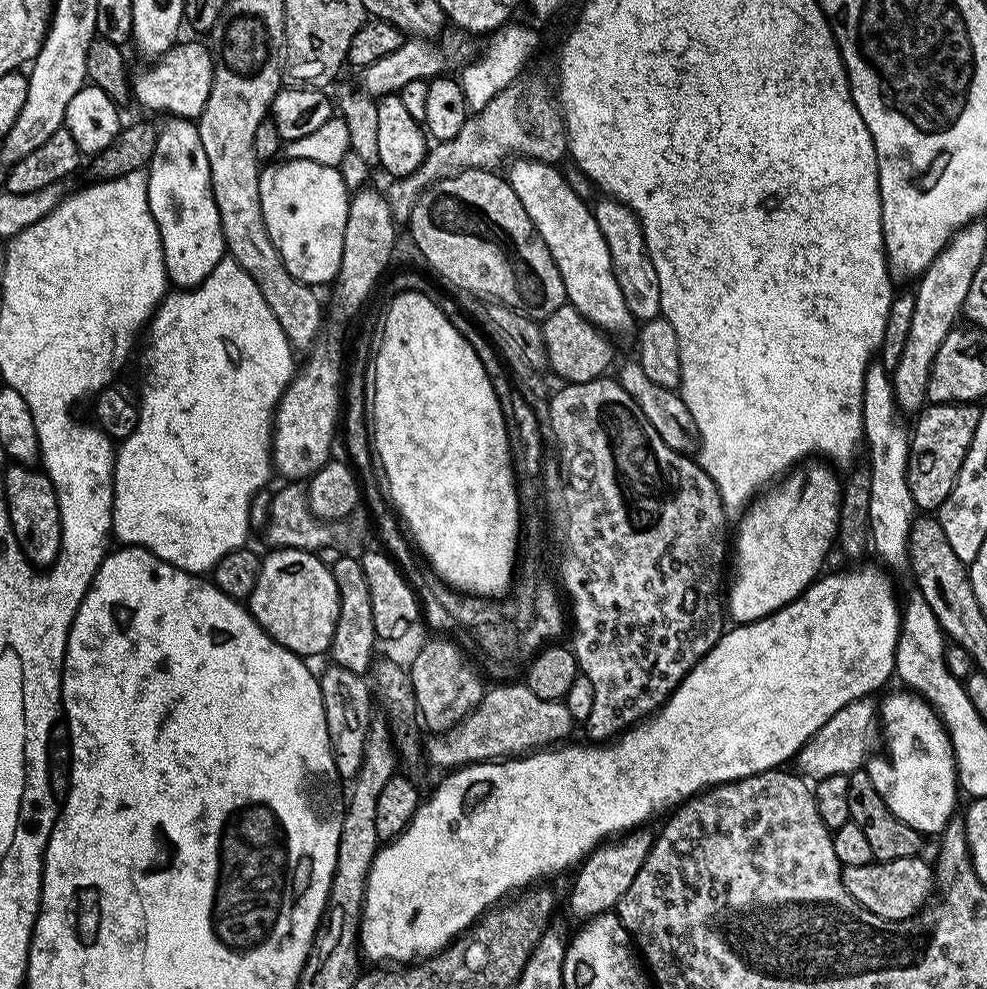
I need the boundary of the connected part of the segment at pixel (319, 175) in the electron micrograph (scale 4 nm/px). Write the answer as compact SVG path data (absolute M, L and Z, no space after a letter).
M285 159L283 163L277 163L276 169L272 169L272 166L265 167L260 174L260 205L266 230L270 234L270 242L274 242L286 270L290 270L294 278L313 286L331 285L340 273L350 191L348 192L343 178L340 177L339 167L331 168L305 160Z

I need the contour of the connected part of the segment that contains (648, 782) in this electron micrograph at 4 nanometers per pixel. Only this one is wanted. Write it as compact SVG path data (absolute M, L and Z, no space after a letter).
M852 568L849 572L836 572L833 576L821 575L812 581L796 600L791 600L776 612L771 612L763 620L755 620L749 624L736 624L729 627L720 640L703 656L688 673L684 681L672 691L667 702L658 711L653 712L646 720L632 725L626 732L621 732L615 740L607 742L583 742L572 744L564 742L559 746L541 748L522 756L513 756L495 762L469 764L463 768L449 771L448 776L432 792L432 797L425 799L414 814L410 826L398 834L398 838L387 841L377 851L374 862L370 866L370 874L366 882L364 895L364 911L360 918L359 951L365 961L373 960L373 965L380 966L383 960L393 960L396 966L404 966L417 958L427 958L447 948L453 940L464 935L489 908L495 908L505 898L527 890L541 882L548 882L551 876L564 872L567 868L575 869L585 860L595 848L599 848L609 838L619 837L639 829L651 816L659 812L667 813L700 795L717 784L728 784L731 780L741 780L754 774L762 774L779 769L793 759L800 747L805 744L842 706L863 696L872 696L875 688L880 688L888 679L893 679L896 670L896 647L900 637L900 618L902 604L896 601L896 588L889 573L880 568Z

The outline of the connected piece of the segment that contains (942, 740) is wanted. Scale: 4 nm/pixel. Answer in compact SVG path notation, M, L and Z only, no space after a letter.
M911 690L899 691L878 704L878 724L884 727L884 740L892 760L869 759L866 771L882 802L906 826L914 826L921 834L940 834L953 819L958 797L952 743L944 723L921 696Z

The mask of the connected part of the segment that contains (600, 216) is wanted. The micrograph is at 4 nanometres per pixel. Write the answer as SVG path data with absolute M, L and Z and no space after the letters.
M600 199L604 200L594 204L594 211L598 230L602 230L602 238L606 238L606 246L610 250L612 273L618 282L618 290L622 290L622 298L626 298L626 306L630 306L633 321L655 320L660 316L662 294L658 290L658 274L654 274L654 262L648 253L640 220L636 212L621 200Z

